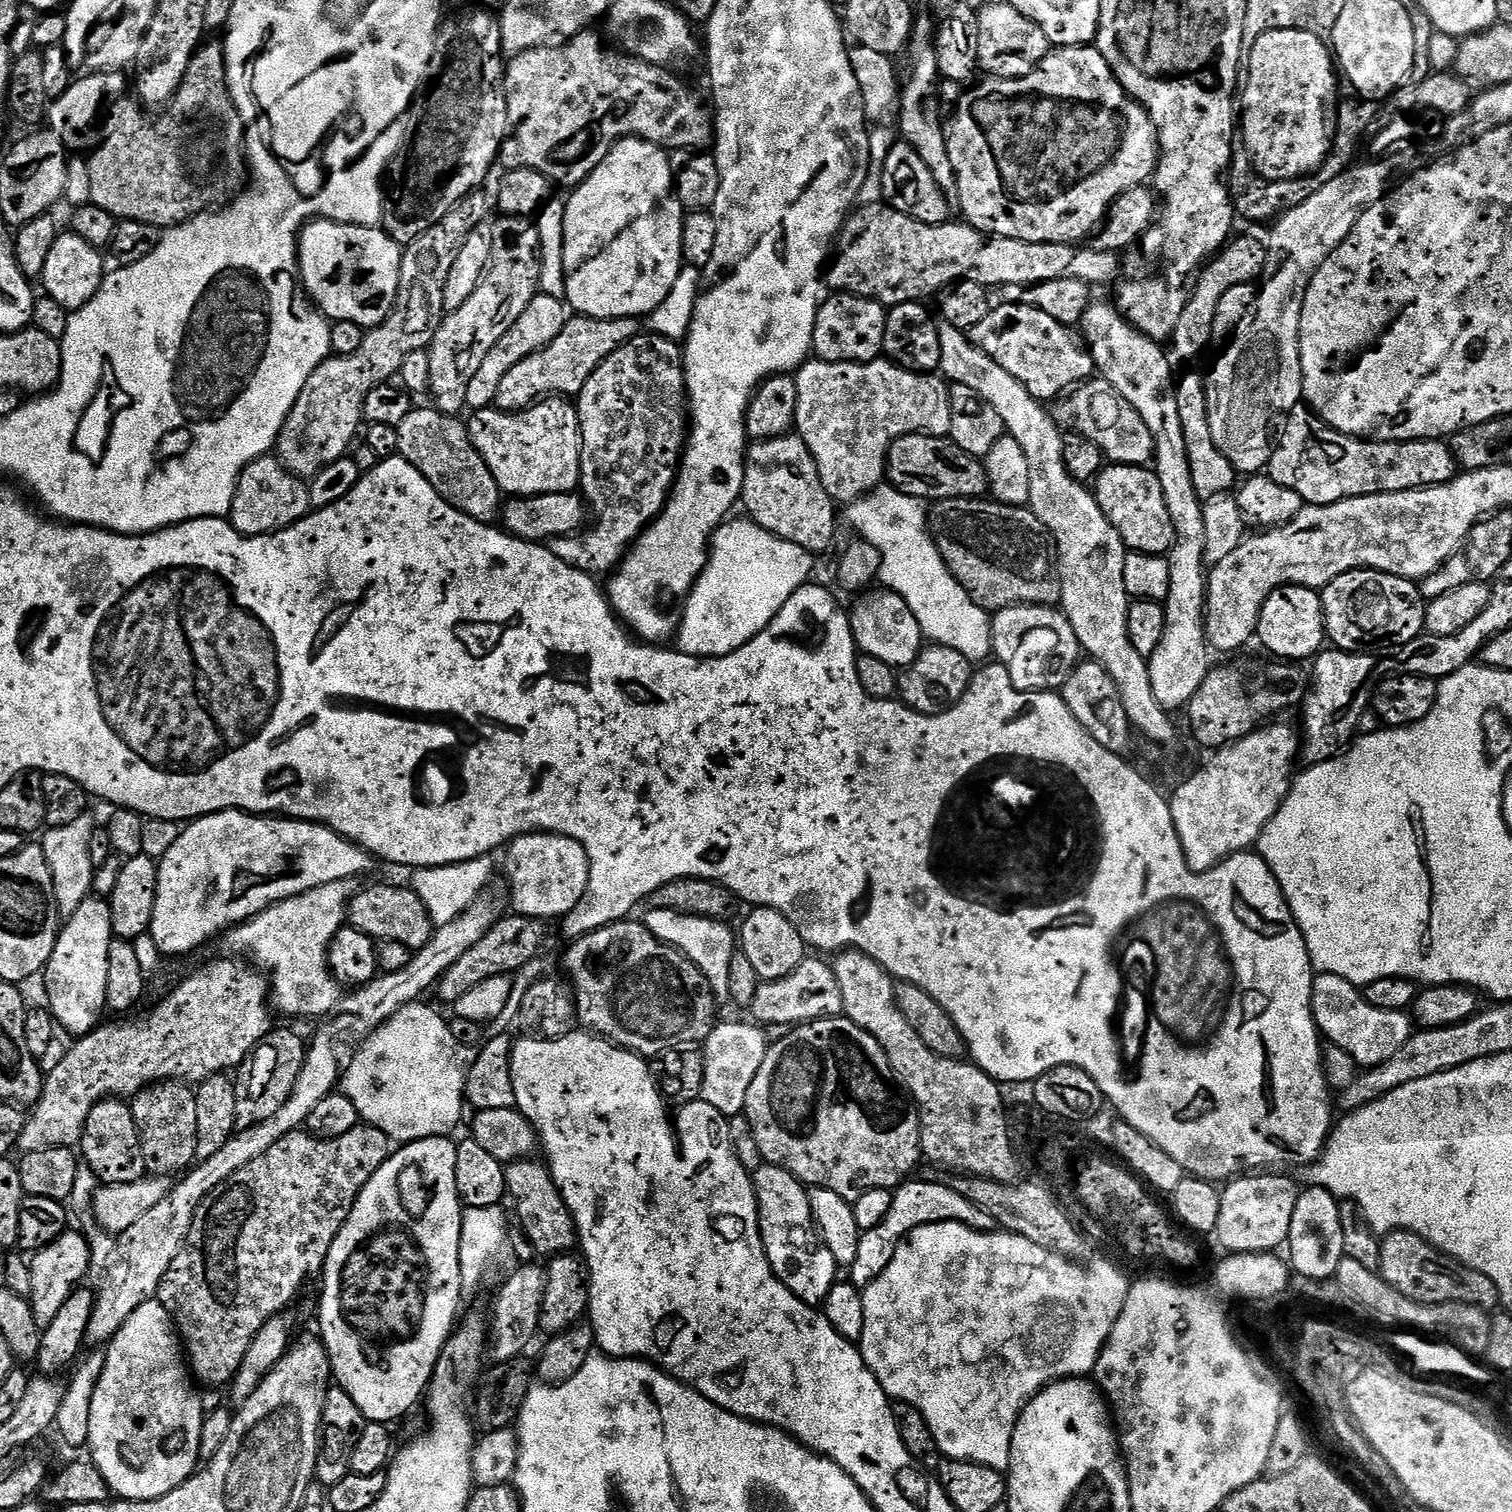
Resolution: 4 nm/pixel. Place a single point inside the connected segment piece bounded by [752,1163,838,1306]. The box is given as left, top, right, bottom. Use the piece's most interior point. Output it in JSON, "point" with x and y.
{"point":[796,1255]}

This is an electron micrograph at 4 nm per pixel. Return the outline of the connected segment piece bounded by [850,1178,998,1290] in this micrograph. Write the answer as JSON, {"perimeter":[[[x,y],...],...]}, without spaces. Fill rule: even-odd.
{"perimeter":[[[909,1179],[895,1189],[890,1214],[874,1230],[863,1233],[858,1246],[857,1260],[850,1267],[851,1283],[859,1289],[867,1288],[874,1278],[878,1278],[880,1271],[888,1265],[892,1257],[892,1249],[915,1228],[921,1228],[923,1224],[945,1224],[946,1222],[958,1222],[967,1228],[975,1228],[977,1232],[995,1232],[998,1225],[994,1218],[990,1218],[981,1208],[969,1204],[962,1194],[958,1194],[947,1183],[927,1184],[924,1180]]]}

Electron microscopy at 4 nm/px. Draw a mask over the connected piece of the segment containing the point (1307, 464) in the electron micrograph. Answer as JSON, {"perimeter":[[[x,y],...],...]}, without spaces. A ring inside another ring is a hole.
{"perimeter":[[[1307,406],[1293,408],[1287,420],[1284,433],[1275,441],[1266,475],[1294,489],[1305,505],[1337,504],[1355,496],[1433,488],[1457,479],[1456,455],[1443,439],[1361,440],[1334,430]]]}

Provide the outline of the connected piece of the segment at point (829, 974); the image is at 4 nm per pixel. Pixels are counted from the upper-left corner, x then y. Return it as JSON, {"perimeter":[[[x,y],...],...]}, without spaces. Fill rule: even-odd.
{"perimeter":[[[806,958],[786,978],[766,980],[759,985],[750,1007],[751,1019],[757,1025],[804,1024],[814,1020],[827,1020],[841,1015],[844,1003],[840,997],[838,978],[827,959]],[[825,960],[825,961],[824,961]]]}

